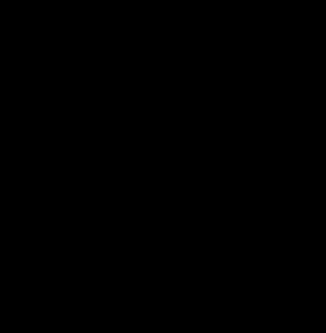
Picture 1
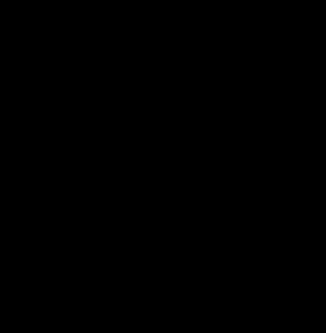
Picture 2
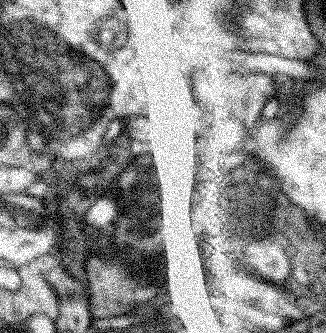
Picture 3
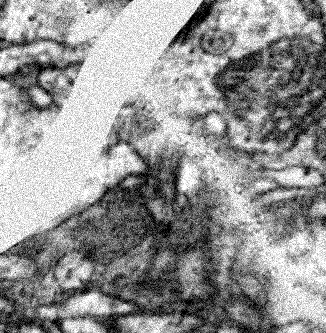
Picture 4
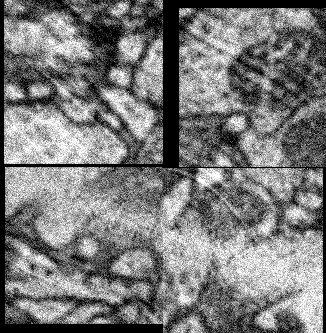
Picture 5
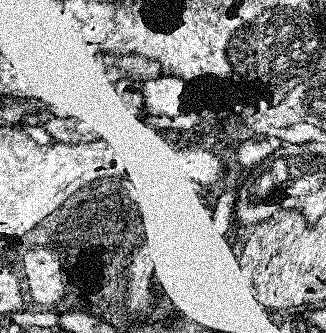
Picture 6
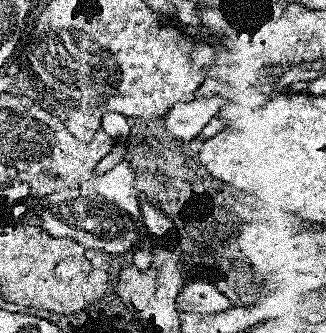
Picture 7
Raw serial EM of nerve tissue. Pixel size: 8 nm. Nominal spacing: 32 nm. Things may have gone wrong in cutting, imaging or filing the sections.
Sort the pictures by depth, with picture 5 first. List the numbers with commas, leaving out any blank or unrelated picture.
5, 7, 6, 4, 3

